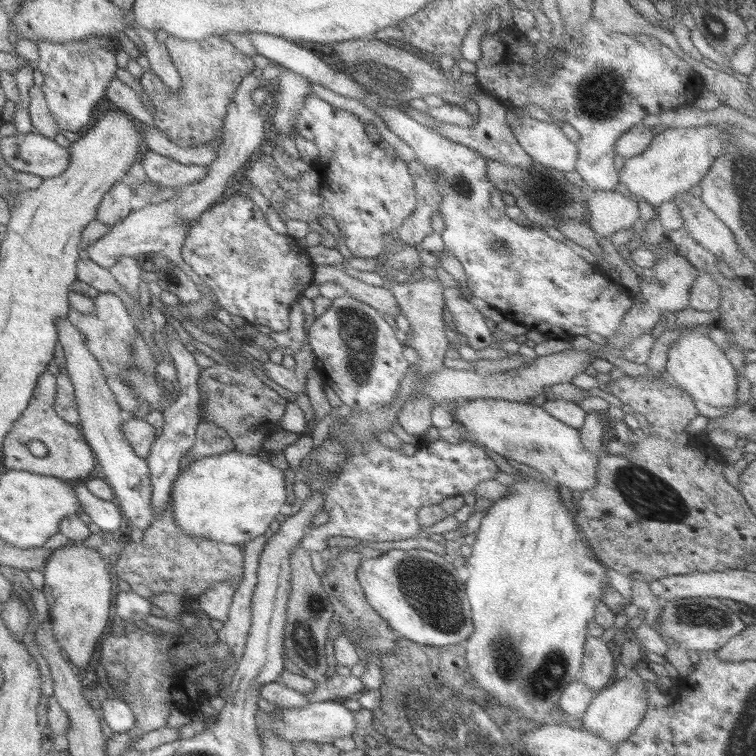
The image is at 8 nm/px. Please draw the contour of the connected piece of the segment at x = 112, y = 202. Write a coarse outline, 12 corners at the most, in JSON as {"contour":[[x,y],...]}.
{"contour":[[129,180],[101,197],[94,219],[109,228],[131,211]]}

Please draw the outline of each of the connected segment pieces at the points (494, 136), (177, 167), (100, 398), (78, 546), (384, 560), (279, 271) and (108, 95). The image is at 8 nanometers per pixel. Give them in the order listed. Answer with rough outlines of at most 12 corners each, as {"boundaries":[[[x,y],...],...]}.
{"boundaries":[[[478,90],[475,124],[436,121],[430,129],[486,159],[529,170],[509,108]],[[151,151],[146,181],[172,189],[191,184],[205,166],[185,166]],[[55,321],[78,429],[126,528],[154,520],[146,461],[83,335]],[[69,542],[41,570],[48,622],[82,676],[107,626],[101,551]],[[433,551],[362,558],[367,604],[400,638],[472,631],[464,582]],[[230,191],[183,264],[227,314],[287,330],[313,284],[296,239]],[[114,79],[104,98],[137,123],[152,126],[152,115],[129,86]]]}

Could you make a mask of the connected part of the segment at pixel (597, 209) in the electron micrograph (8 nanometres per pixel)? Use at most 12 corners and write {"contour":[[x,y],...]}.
{"contour":[[584,189],[588,226],[609,239],[639,217],[635,199]]}

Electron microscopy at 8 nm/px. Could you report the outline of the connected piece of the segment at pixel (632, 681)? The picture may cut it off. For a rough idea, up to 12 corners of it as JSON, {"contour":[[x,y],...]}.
{"contour":[[634,668],[597,691],[580,730],[611,747],[627,741],[645,712]]}

